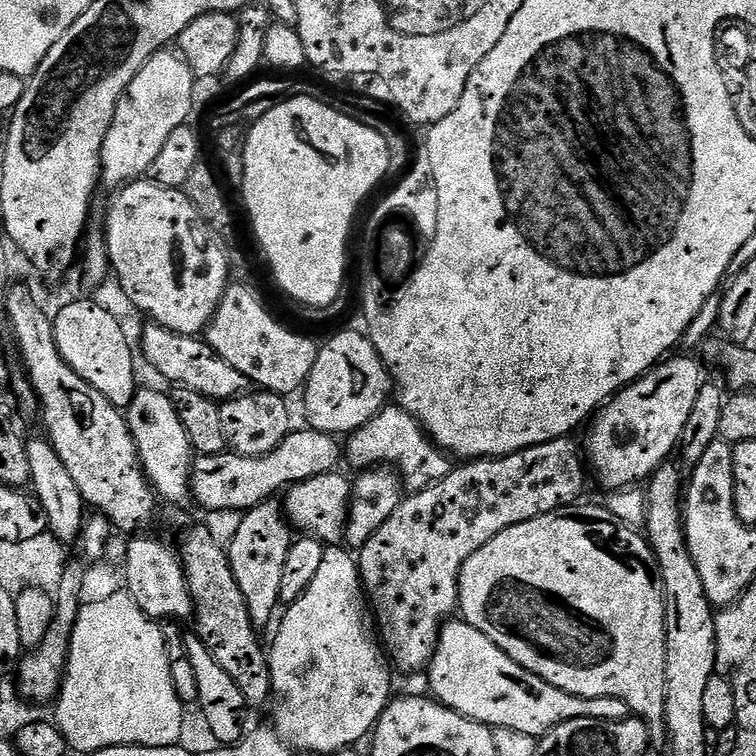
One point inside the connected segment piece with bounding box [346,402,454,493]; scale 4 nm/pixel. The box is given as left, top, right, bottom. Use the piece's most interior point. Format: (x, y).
(394, 438)

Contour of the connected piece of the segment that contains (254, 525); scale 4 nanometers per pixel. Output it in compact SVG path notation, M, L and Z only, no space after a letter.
M273 498L243 513L238 532L226 549L230 570L234 570L234 579L242 589L242 598L246 598L252 625L257 630L264 630L268 623L271 625L281 607L282 569L286 566L286 554L290 554L293 539L294 529L284 515L281 501Z

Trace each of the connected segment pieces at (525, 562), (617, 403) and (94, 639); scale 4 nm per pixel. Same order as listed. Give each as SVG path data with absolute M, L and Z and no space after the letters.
M577 502L554 510L550 514L542 514L538 518L530 518L530 522L522 522L502 530L482 550L474 550L460 571L459 615L474 630L482 630L490 642L494 642L518 666L530 670L538 678L550 682L558 690L569 696L581 696L587 700L594 698L618 698L626 702L629 713L648 725L648 738L653 749L663 749L668 743L668 726L666 718L666 630L664 629L664 583L660 577L660 568L656 565L656 556L652 545L637 529L627 528L622 522L610 514L607 506L600 508L589 502Z
M675 356L665 359L639 376L633 384L627 384L595 413L591 421L592 429L588 432L586 456L591 467L592 464L596 467L596 476L604 490L630 488L647 481L671 457L668 455L677 451L686 422L689 421L690 412L706 376L700 373L698 361L691 360L688 356Z
M121 590L103 602L85 604L81 607L76 619L76 625L72 631L70 654L68 655L68 670L64 673L64 683L60 685L60 695L56 697L54 707L56 707L54 723L66 738L68 747L73 753L92 752L92 754L99 754L103 748L126 748L129 746L174 748L181 743L180 735L184 732L186 705L180 701L178 694L174 694L174 682L170 682L170 662L166 658L163 627L143 612L138 606L138 602L134 602L134 598L127 590Z

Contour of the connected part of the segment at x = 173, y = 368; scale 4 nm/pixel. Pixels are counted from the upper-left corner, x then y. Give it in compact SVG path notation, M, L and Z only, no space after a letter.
M148 322L144 326L144 337L140 339L140 348L142 355L157 367L169 385L198 390L198 394L206 394L206 398L217 402L235 400L249 391L249 380L238 374L238 370L234 370L234 366L226 363L203 339L183 336L166 330L160 324Z

